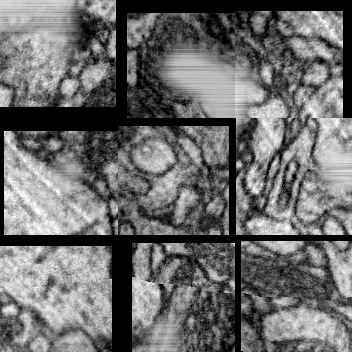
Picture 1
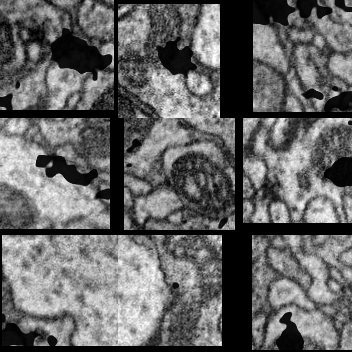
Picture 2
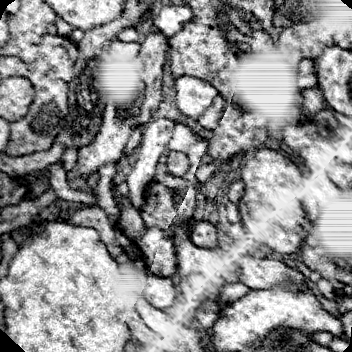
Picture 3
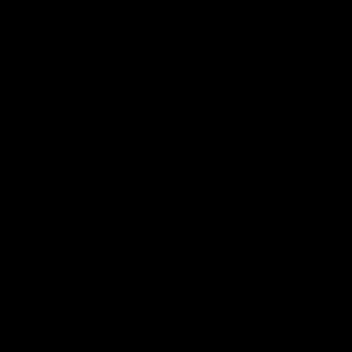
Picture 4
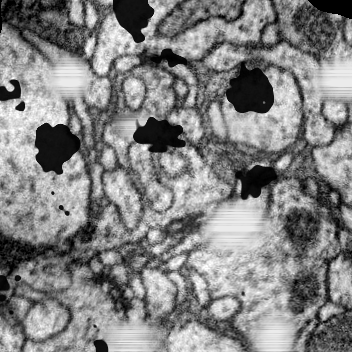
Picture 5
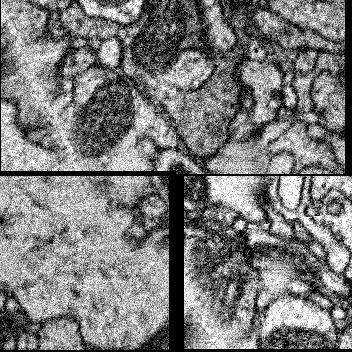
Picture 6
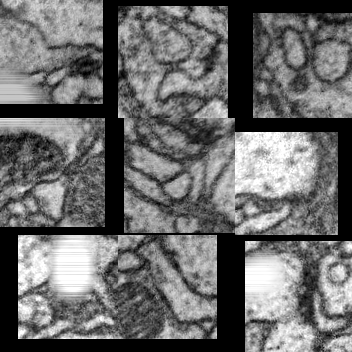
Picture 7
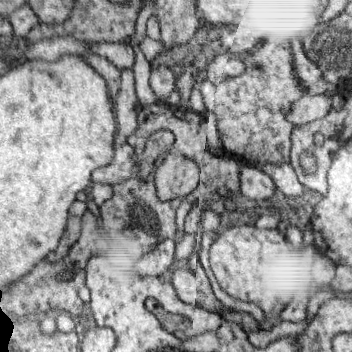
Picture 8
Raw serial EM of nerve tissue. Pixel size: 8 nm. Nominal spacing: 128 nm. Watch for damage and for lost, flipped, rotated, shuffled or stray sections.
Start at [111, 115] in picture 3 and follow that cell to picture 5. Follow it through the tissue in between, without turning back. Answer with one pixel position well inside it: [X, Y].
[162, 295]

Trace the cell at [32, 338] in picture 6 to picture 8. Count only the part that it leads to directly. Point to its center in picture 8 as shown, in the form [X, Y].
[22, 19]

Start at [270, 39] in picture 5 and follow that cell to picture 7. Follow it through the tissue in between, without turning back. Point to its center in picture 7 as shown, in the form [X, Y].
[127, 260]

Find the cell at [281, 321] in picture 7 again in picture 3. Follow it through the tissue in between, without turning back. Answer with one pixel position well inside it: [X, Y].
[241, 324]

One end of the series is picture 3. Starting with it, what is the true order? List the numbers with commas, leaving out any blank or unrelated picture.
3, 7, 5, 8, 1, 6, 2

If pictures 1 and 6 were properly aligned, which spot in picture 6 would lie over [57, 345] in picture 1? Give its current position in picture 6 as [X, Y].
[53, 336]

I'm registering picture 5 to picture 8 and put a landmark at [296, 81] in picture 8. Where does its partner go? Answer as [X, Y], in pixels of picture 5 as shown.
[304, 299]

